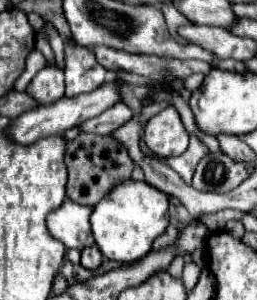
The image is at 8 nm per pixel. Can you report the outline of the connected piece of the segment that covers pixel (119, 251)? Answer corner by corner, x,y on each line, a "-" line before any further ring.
134,179
116,185
104,199
94,205
90,215
92,233
98,249
104,257
120,263
142,259
150,251
152,241
166,231
168,221
168,195
150,187
144,181

